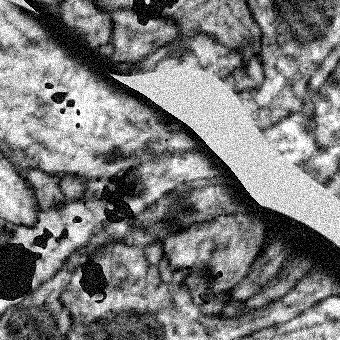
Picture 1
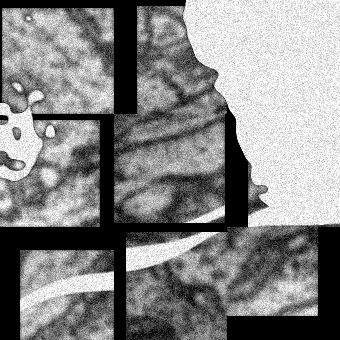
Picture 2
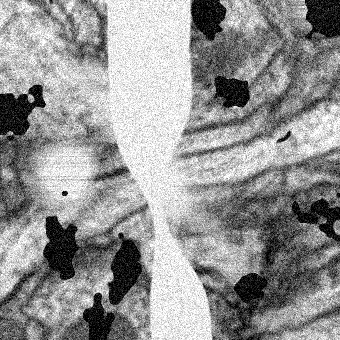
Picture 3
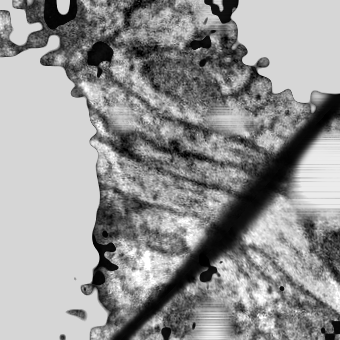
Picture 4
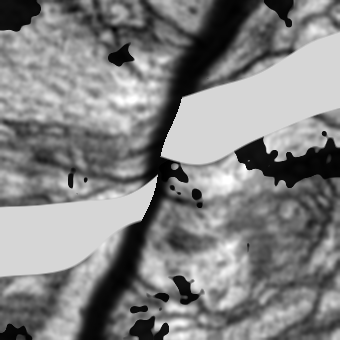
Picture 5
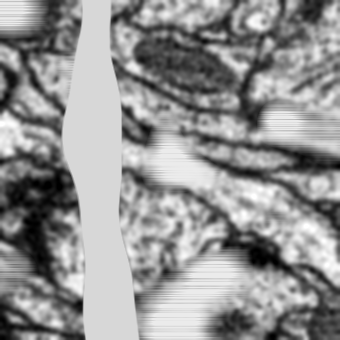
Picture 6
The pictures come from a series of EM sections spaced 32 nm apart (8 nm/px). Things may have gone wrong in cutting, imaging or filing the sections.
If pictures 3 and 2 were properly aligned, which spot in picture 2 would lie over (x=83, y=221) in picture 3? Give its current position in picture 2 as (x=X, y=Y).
(x=86, y=208)

